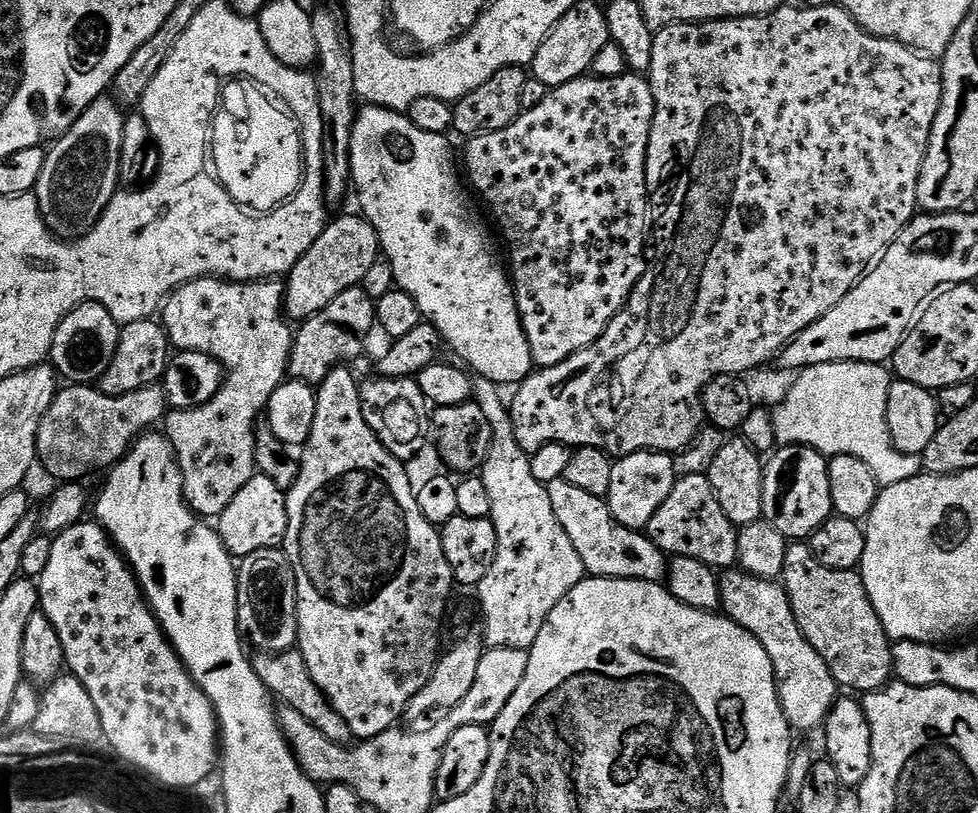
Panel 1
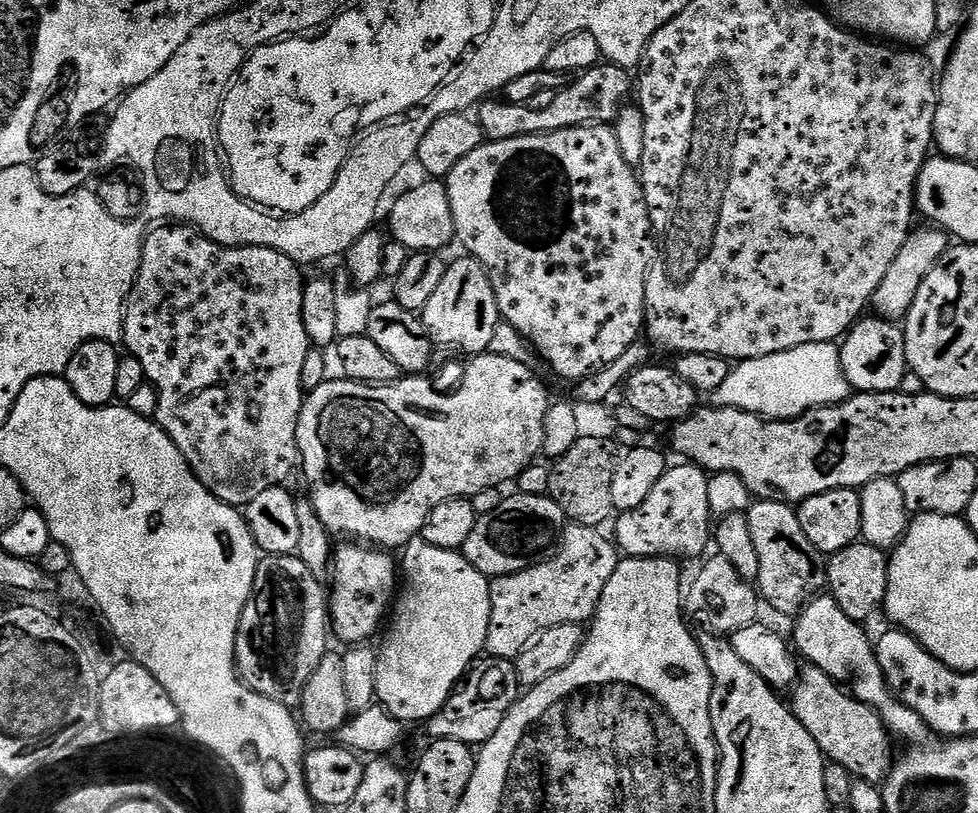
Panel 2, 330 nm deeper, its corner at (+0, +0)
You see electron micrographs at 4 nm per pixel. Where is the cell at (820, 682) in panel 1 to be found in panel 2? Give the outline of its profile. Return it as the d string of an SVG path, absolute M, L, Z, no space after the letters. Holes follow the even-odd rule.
M811 666L801 667L798 683L791 689L790 711L796 715L798 722L802 722L802 726L806 726L806 730L810 730L814 742L818 742L831 763L843 766L856 780L883 785L888 779L888 769L894 763L893 737L873 708L840 688L843 687L822 670Z

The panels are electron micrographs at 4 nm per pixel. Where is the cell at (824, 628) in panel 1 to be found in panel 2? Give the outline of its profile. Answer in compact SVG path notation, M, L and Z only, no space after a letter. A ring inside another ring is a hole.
M757 499L747 513L750 538L758 550L758 585L763 603L776 612L796 614L813 599L826 584L826 560L806 538L797 509L783 499ZM820 588L820 589L819 589ZM768 603L768 604L767 604Z

